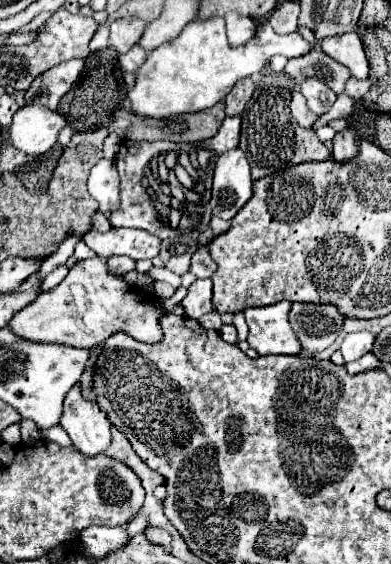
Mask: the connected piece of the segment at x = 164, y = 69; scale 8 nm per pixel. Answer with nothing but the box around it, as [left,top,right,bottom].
[128,18,312,118]

